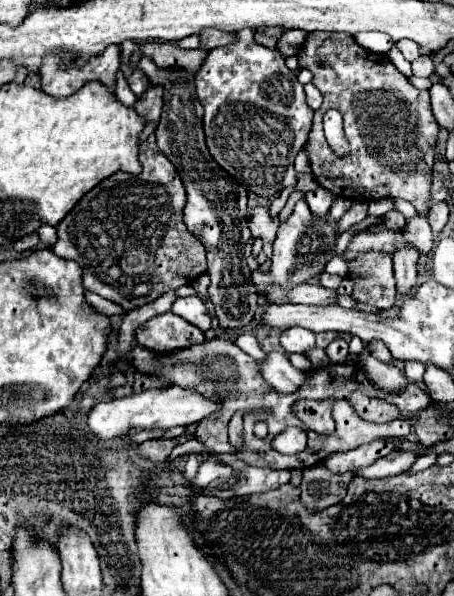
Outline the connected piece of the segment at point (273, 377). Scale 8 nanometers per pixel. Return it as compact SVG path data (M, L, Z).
M282 352L268 354L268 360L260 362L260 368L262 368L264 380L280 394L296 392L304 384L304 378L308 378L310 374L310 370L304 372L294 368L288 360L288 354L282 354Z

